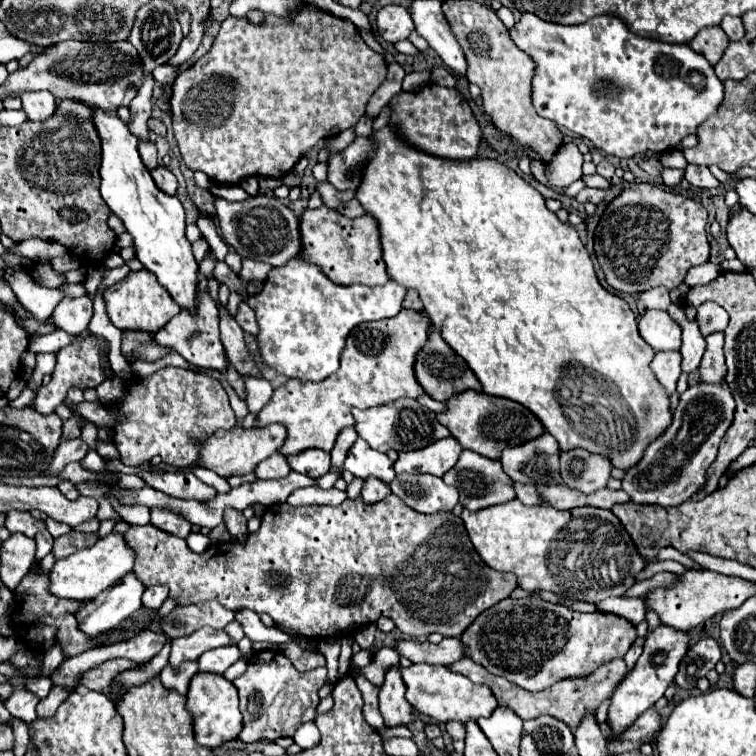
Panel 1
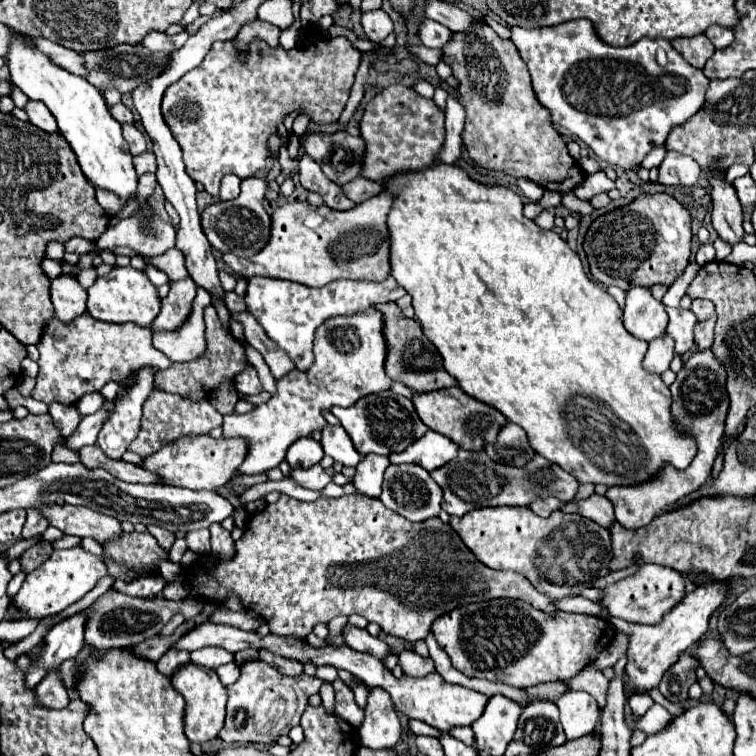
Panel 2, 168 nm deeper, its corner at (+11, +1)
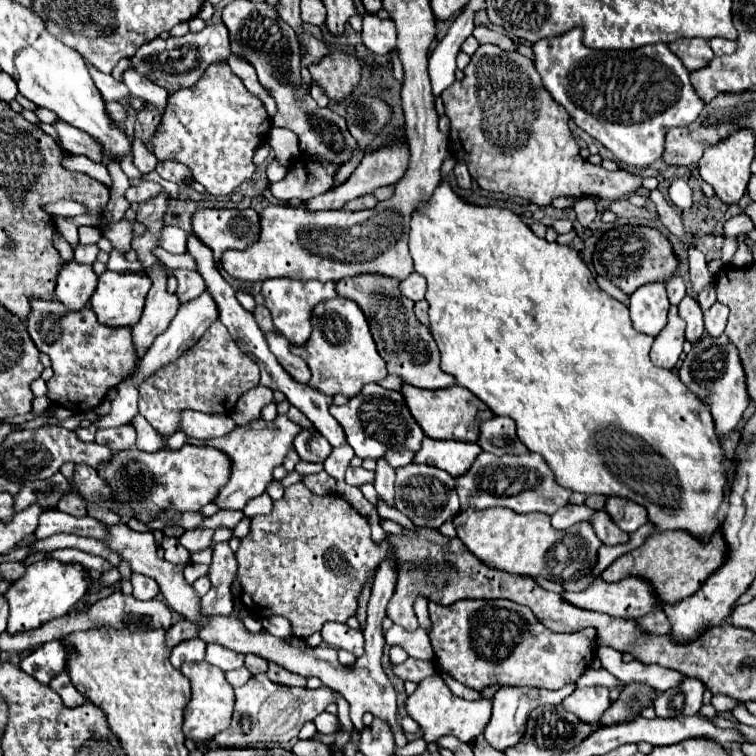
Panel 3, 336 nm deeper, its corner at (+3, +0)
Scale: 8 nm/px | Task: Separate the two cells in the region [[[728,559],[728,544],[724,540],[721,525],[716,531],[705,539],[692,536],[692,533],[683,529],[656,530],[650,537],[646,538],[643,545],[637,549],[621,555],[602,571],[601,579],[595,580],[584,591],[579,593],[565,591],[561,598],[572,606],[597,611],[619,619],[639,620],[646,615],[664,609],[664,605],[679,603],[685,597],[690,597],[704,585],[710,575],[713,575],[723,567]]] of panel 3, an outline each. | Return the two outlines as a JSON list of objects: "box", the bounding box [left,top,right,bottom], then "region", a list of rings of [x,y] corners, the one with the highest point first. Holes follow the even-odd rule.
[{"box":[601,525,728,605],"region":[[[721,525],[705,539],[692,536],[683,529],[656,530],[646,538],[643,545],[621,555],[602,571],[601,580],[608,583],[620,581],[629,576],[638,575],[648,579],[656,589],[657,596],[663,605],[679,603],[690,597],[704,585],[710,575],[723,567],[728,559],[728,544],[724,540]]]},{"box":[561,575,664,620],"region":[[[638,575],[629,576],[612,583],[598,579],[591,583],[586,590],[579,593],[565,591],[561,594],[561,598],[565,599],[567,603],[572,603],[572,606],[580,607],[580,609],[597,611],[619,619],[639,620],[646,615],[664,609],[652,583]]]}]

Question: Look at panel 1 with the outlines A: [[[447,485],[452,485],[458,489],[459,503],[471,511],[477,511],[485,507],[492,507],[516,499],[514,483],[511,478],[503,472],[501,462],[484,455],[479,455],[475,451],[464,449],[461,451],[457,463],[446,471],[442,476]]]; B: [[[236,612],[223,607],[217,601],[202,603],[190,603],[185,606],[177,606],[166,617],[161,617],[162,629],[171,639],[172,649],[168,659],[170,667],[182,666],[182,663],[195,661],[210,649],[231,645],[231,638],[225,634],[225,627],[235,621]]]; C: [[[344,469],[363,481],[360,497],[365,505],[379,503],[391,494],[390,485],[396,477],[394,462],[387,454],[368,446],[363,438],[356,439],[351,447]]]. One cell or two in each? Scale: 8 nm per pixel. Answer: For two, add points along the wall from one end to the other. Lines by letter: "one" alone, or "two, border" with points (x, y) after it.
A: one
B: two, border (223, 630), (211, 626), (202, 626), (190, 634), (171, 639)
C: two, border (363, 482), (373, 477), (389, 486)

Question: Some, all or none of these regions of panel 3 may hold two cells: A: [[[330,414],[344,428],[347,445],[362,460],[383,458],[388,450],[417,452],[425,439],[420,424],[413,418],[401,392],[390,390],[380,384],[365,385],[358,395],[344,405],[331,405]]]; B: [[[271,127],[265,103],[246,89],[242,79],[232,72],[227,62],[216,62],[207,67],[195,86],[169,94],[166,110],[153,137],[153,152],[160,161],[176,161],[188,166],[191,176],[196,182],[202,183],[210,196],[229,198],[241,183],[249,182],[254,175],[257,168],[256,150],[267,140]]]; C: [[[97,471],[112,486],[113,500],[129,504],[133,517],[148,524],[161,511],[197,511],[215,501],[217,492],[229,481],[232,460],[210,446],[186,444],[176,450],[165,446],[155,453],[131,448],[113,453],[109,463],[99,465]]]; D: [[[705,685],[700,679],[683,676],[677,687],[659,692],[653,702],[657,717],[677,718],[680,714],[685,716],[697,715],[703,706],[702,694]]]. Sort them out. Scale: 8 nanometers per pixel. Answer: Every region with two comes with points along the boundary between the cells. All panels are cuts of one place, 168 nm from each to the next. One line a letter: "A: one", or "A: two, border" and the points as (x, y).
A: one
B: one
C: one
D: one

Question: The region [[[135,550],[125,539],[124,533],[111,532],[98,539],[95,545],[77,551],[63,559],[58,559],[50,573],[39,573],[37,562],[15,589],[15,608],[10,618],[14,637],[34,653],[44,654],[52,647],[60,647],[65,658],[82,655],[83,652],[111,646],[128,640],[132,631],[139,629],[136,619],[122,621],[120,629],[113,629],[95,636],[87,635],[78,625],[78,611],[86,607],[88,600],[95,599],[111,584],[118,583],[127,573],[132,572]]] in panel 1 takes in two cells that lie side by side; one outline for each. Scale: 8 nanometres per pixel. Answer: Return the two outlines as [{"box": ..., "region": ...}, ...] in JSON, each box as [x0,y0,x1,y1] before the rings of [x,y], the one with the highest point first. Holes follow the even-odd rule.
[{"box":[49,532,135,601],"region":[[[111,532],[98,539],[95,545],[77,551],[63,559],[58,559],[50,572],[49,592],[52,595],[78,601],[92,600],[111,584],[118,583],[127,573],[132,572],[135,563],[135,550],[125,539],[124,533]]]},{"box":[10,562,139,658],"region":[[[37,562],[30,569],[29,573],[19,582],[15,589],[15,608],[10,618],[14,637],[17,637],[23,643],[24,648],[28,648],[34,653],[44,654],[50,651],[52,647],[60,647],[65,658],[82,655],[83,652],[99,648],[99,646],[111,646],[124,640],[128,640],[132,631],[139,629],[136,619],[130,618],[122,621],[120,629],[113,629],[104,633],[98,633],[95,636],[87,635],[81,631],[78,625],[78,611],[86,607],[88,600],[78,601],[75,599],[65,599],[52,595],[49,592],[50,573],[39,573],[37,571]]]}]

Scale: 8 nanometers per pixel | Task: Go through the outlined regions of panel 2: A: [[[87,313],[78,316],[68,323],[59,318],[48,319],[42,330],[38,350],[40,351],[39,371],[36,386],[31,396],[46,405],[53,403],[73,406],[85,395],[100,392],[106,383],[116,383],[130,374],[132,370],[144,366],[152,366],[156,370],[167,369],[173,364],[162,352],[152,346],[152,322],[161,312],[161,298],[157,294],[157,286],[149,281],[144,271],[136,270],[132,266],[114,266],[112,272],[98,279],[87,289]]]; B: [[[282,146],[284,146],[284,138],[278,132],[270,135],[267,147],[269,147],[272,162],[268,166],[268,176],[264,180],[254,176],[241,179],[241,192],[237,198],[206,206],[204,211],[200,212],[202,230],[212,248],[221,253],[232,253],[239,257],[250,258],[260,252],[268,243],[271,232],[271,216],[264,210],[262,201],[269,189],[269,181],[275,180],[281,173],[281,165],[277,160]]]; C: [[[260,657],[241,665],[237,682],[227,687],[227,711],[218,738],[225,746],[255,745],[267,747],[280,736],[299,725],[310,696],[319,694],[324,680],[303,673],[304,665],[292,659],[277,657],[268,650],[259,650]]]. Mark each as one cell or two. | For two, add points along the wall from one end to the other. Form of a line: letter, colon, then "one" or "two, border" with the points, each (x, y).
A: two, border (86, 314), (102, 321), (117, 323), (133, 322), (137, 325), (150, 327)
B: one
C: two, border (259, 659), (262, 659), (278, 672), (287, 676), (303, 673)

